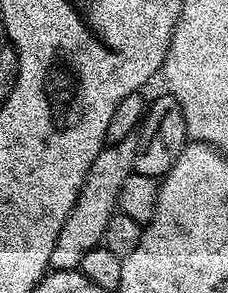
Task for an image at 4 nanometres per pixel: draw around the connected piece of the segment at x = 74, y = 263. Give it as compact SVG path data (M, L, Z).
M132 135L104 144L103 150L93 159L89 171L85 175L85 183L77 195L77 203L73 203L73 211L69 211L69 219L65 219L65 227L61 227L61 235L57 235L57 243L53 247L50 268L78 269L81 259L89 255L101 244L105 235L105 227L111 216L117 212L121 186L129 175L135 172L137 159L137 136Z

